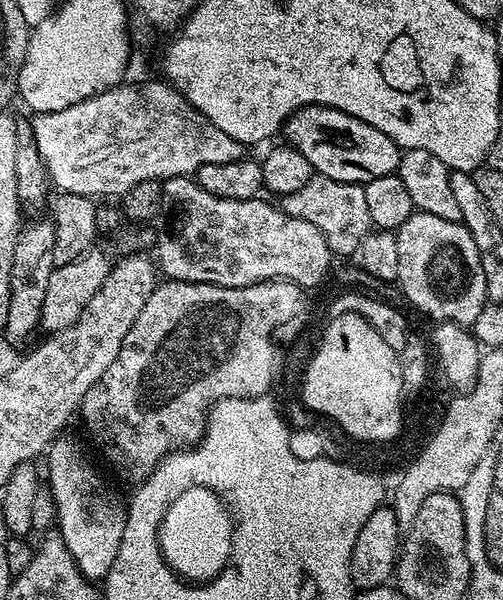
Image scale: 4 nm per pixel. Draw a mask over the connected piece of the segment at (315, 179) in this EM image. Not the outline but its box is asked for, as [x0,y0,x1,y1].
[278,174,374,256]

